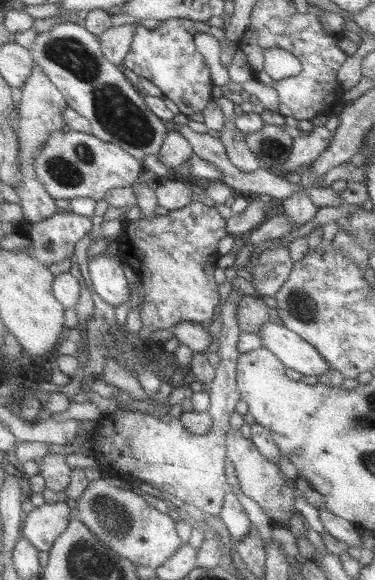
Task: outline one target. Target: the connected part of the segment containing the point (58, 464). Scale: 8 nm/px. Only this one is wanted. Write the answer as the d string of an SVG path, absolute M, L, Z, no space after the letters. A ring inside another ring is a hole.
M47 454L40 461L40 474L45 477L48 488L63 497L73 482L73 469L65 454Z

